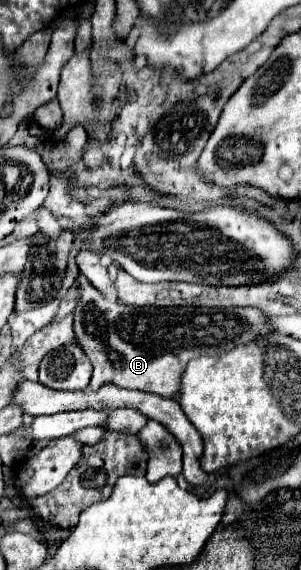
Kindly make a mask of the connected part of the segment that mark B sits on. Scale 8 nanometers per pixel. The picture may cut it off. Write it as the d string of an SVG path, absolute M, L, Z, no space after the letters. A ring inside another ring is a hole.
M80 275L80 303L74 309L74 333L78 345L84 349L88 359L94 365L94 375L90 389L98 389L106 383L114 383L126 389L140 389L148 393L156 393L162 397L174 397L180 389L180 373L186 363L200 355L214 355L222 351L230 351L240 343L250 343L252 339L270 333L272 329L264 323L264 313L252 307L244 309L208 309L208 307L128 307L120 303L112 303L102 297L98 289L90 285L90 281Z

